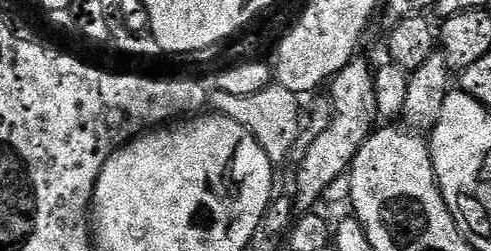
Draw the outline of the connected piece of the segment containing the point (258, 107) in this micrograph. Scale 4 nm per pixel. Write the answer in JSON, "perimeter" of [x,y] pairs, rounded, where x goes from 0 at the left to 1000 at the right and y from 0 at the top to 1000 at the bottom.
{"perimeter":[[[552,327],[544,351],[530,359],[530,375],[505,375],[499,390],[481,390],[481,375],[438,363],[432,382],[434,442],[448,462],[462,462],[489,502],[497,502],[530,566],[538,614],[562,661],[574,661],[574,649],[591,622],[591,602],[607,590],[607,530],[619,506],[619,446],[607,434],[609,371],[587,359],[562,327]]]}

